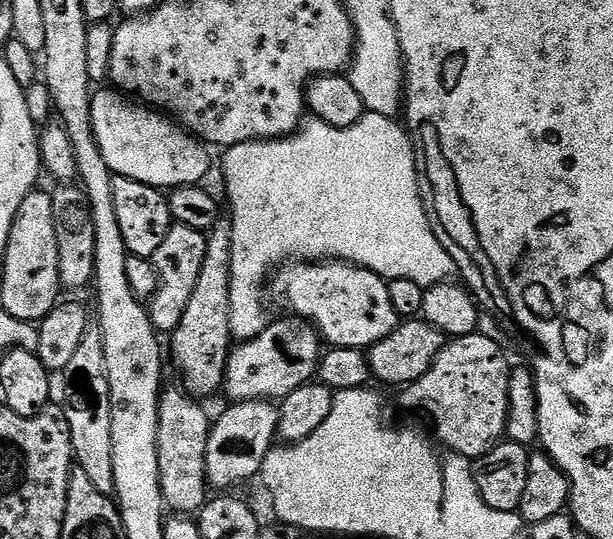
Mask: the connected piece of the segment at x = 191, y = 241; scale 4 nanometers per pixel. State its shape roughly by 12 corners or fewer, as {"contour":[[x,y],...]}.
{"contour":[[173,223],[152,256],[160,279],[150,301],[157,333],[186,314],[205,233]]}

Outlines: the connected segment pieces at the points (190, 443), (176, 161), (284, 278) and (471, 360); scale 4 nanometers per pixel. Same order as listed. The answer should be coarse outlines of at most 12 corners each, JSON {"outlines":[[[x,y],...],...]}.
{"outlines":[[[183,387],[158,410],[158,474],[173,513],[210,496],[210,415]],[[114,88],[92,96],[113,175],[201,185],[209,147]],[[343,260],[285,263],[270,292],[333,348],[402,320],[388,281]],[[488,336],[449,339],[400,396],[449,453],[504,436],[510,363]]]}

